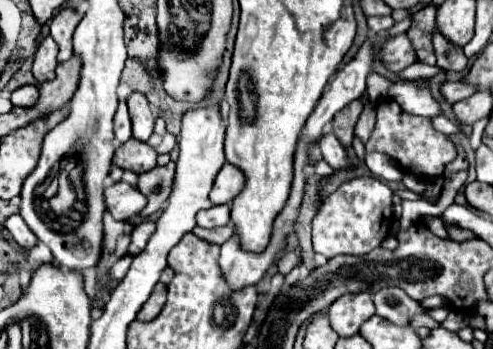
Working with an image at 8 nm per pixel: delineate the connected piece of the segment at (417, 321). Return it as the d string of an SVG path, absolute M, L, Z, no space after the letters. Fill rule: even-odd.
M416 314L410 319L411 326L416 330L420 327L434 329L440 327L439 323L434 321L429 315Z

